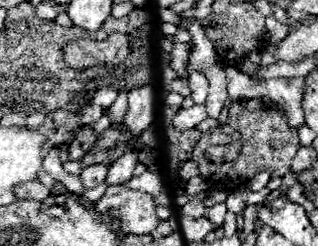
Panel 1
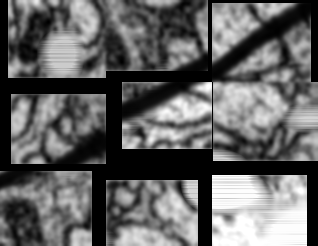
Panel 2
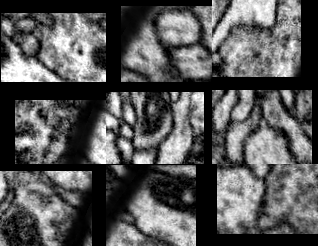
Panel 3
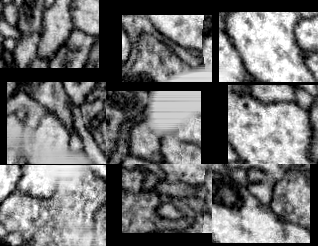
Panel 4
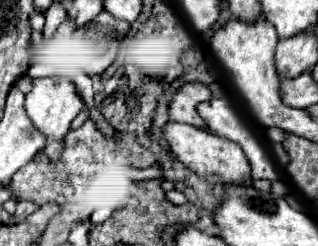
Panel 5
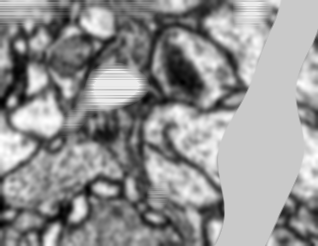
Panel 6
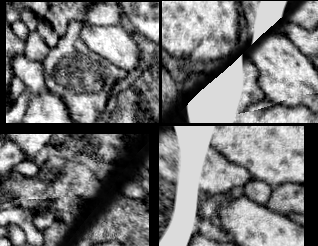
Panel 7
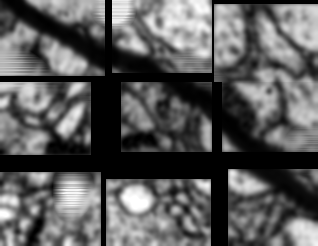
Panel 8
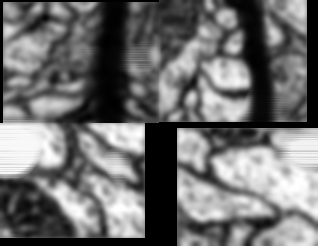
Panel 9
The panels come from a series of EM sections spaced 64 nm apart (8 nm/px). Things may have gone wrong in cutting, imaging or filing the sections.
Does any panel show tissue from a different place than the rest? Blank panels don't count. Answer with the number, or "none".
1

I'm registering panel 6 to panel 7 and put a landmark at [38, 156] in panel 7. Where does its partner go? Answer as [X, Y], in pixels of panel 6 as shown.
[60, 135]

